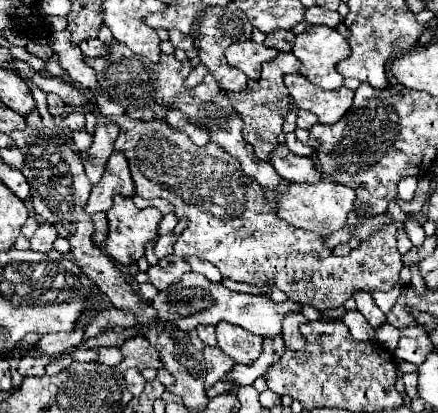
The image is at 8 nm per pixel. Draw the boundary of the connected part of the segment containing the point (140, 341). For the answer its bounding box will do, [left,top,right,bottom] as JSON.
[115,335,163,373]

